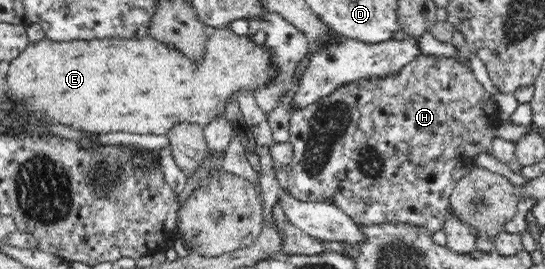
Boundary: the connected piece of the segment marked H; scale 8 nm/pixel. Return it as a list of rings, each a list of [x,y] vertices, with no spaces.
[[[466,52],[461,58],[419,54],[410,64],[404,65],[399,72],[372,78],[359,78],[357,81],[340,85],[332,94],[317,99],[300,110],[296,110],[289,121],[289,142],[293,144],[293,159],[284,166],[288,177],[288,192],[299,201],[331,203],[340,207],[355,222],[361,225],[379,224],[382,221],[406,222],[421,226],[425,232],[435,233],[443,229],[445,218],[450,207],[450,195],[456,182],[452,172],[459,162],[472,160],[475,155],[491,150],[495,131],[489,126],[488,114],[492,109],[490,94],[477,81]]]

